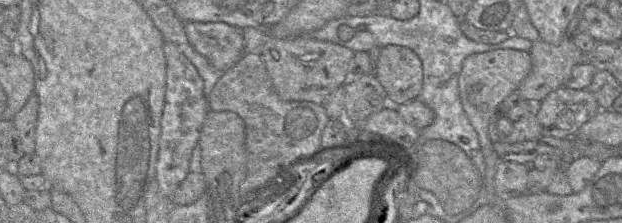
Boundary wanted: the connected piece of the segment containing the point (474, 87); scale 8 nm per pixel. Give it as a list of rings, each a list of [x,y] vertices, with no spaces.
[[[500,49],[476,53],[466,57],[459,75],[459,97],[463,110],[475,129],[486,164],[486,189],[490,204],[500,204],[494,188],[494,177],[500,158],[494,149],[494,143],[488,135],[488,127],[495,121],[501,102],[517,91],[521,82],[532,69],[530,52],[517,49]]]

